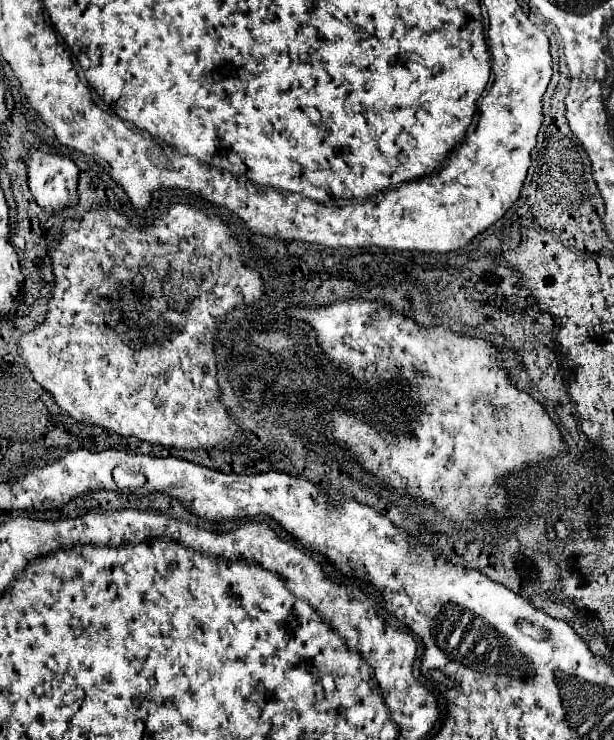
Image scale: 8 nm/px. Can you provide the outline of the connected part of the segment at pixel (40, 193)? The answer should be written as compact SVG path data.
M31 151L27 167L31 195L47 213L53 215L65 207L75 207L79 203L79 169L71 159L49 155L45 151Z

